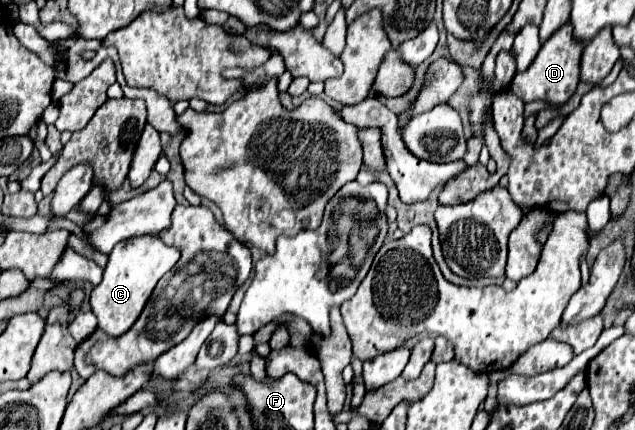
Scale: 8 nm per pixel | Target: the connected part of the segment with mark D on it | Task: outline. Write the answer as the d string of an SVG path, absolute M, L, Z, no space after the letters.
M565 24L557 34L553 34L539 50L535 60L525 72L517 72L509 84L509 90L517 94L523 102L543 100L549 108L563 106L575 92L579 84L579 58L583 46L573 46L573 36L569 34L569 24Z

